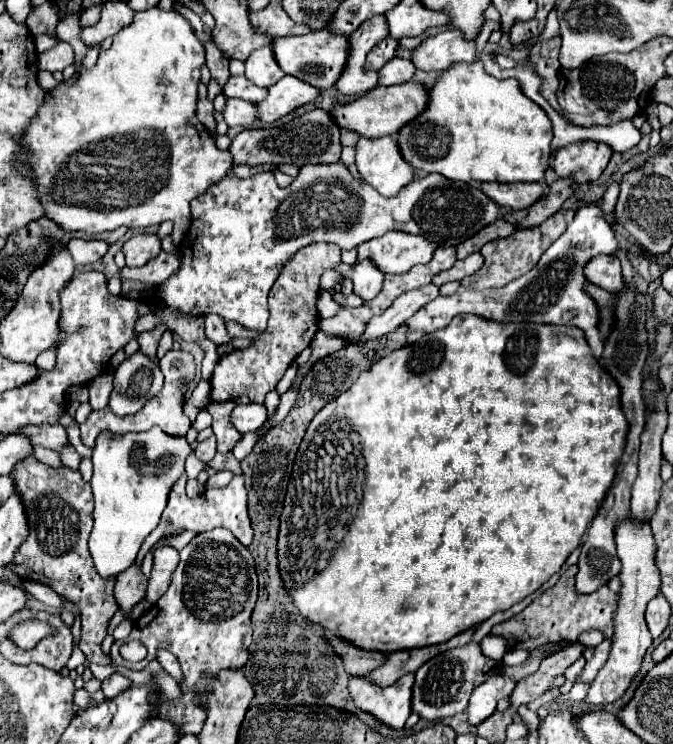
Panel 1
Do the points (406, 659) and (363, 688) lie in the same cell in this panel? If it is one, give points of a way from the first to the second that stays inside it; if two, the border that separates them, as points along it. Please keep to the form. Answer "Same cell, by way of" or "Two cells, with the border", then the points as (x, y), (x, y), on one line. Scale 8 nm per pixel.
Two cells, with the border (369, 676), (372, 682), (375, 682), (380, 686), (391, 686), (394, 682), (398, 681), (398, 678), (404, 676), (404, 674), (410, 672), (415, 673)

